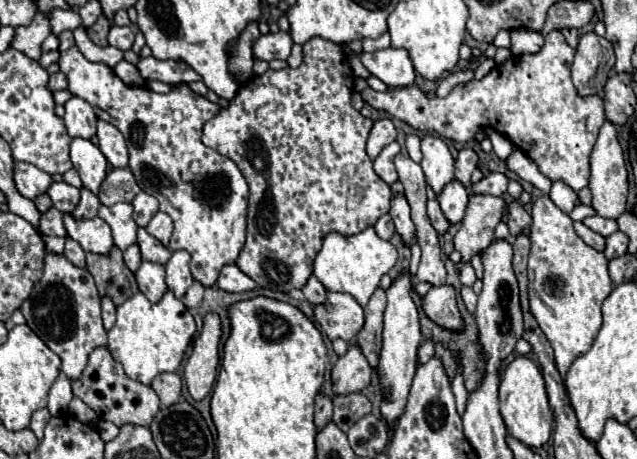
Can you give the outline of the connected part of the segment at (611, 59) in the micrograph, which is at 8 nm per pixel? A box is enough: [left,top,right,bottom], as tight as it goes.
[571,33,615,95]

